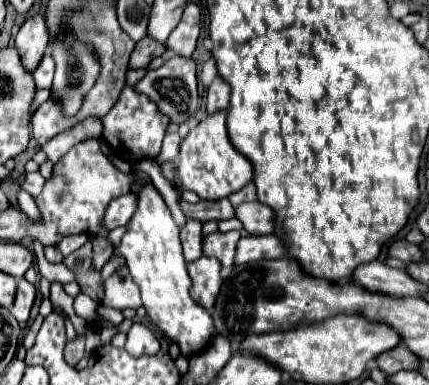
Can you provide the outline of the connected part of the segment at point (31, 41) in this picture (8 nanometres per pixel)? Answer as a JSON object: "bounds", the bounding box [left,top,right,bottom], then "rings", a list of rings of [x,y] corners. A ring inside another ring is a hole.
{"bounds":[16,16,50,72],"rings":[[[42,16],[28,18],[24,26],[16,34],[16,48],[22,58],[22,66],[26,72],[34,72],[42,60],[42,54],[46,54],[50,44],[50,36],[44,24]]]}

